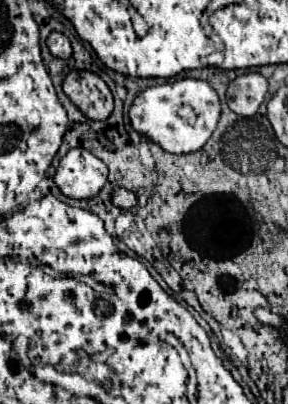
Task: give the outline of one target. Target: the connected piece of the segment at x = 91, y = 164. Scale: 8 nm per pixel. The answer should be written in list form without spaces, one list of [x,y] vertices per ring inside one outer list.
[[[71,149],[61,159],[53,179],[65,197],[89,199],[107,183],[107,165],[87,149]]]

